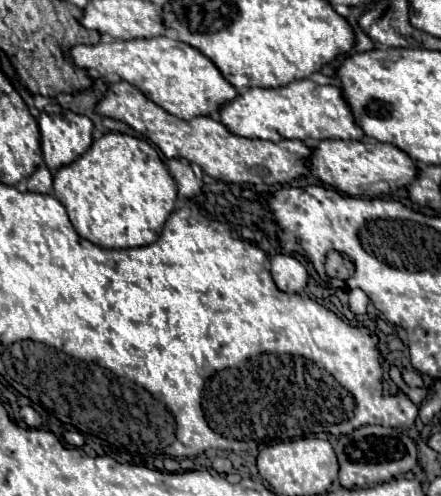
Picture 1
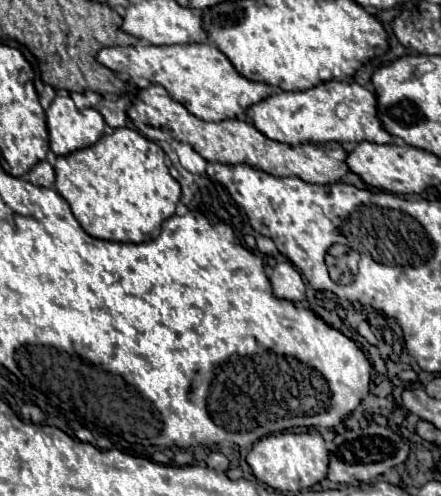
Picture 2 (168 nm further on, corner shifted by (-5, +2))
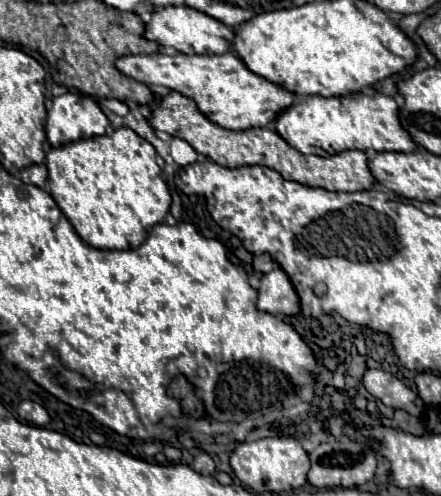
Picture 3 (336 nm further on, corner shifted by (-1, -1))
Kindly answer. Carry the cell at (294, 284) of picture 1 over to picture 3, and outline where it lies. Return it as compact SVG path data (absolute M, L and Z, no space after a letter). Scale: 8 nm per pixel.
M275 268L261 278L261 288L257 308L275 316L293 316L299 312L299 296L289 280L289 276L281 270Z

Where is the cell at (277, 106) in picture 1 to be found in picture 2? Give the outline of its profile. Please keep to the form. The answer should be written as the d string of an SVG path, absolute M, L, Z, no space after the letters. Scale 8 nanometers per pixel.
M327 81L307 91L279 91L257 105L253 105L247 115L253 119L253 125L267 135L269 139L299 145L299 143L391 143L393 135L379 123L375 93L345 81Z

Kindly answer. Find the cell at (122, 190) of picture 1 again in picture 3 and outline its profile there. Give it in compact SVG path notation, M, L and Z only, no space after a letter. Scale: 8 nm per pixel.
M131 128L53 148L47 154L51 196L75 232L93 248L139 248L151 228L165 220L171 206L171 194L155 156L155 148Z

